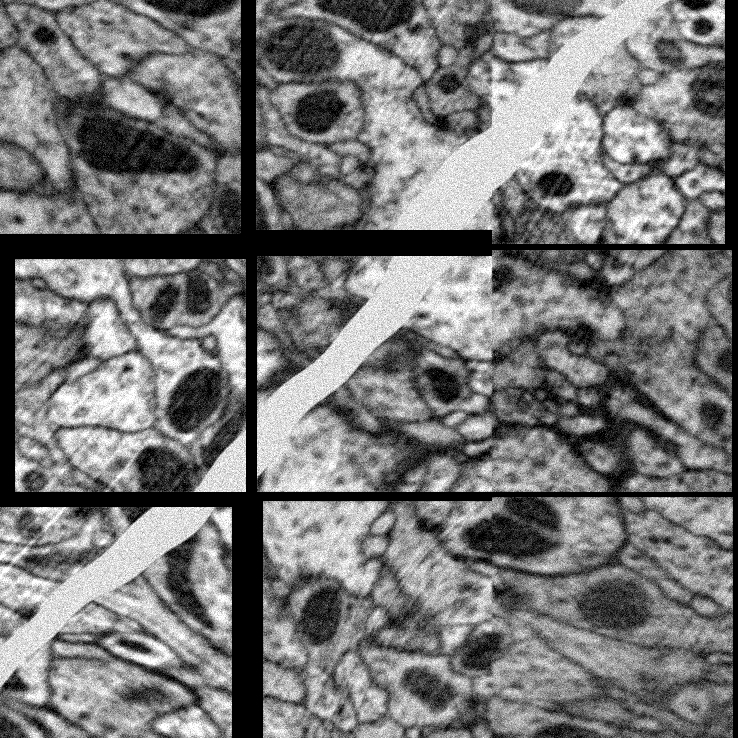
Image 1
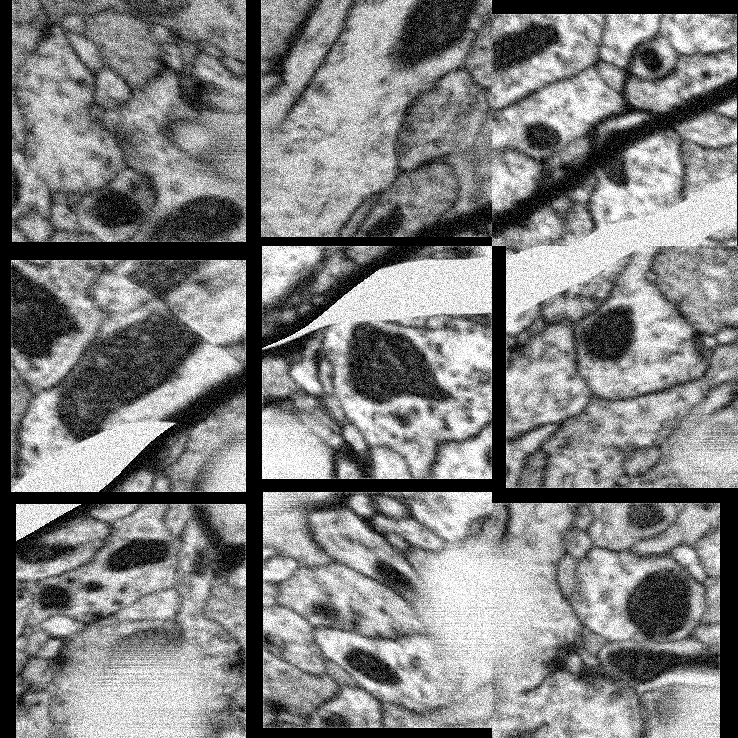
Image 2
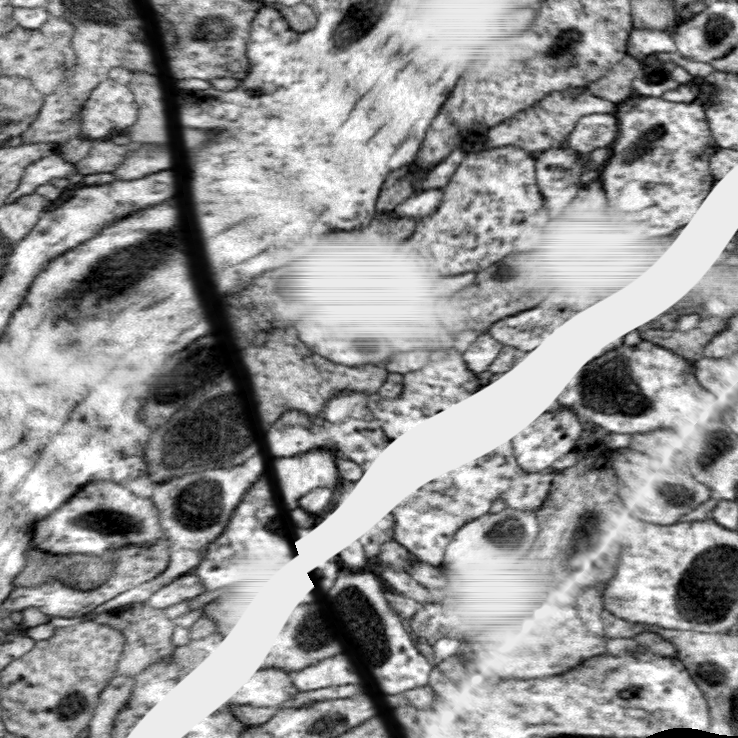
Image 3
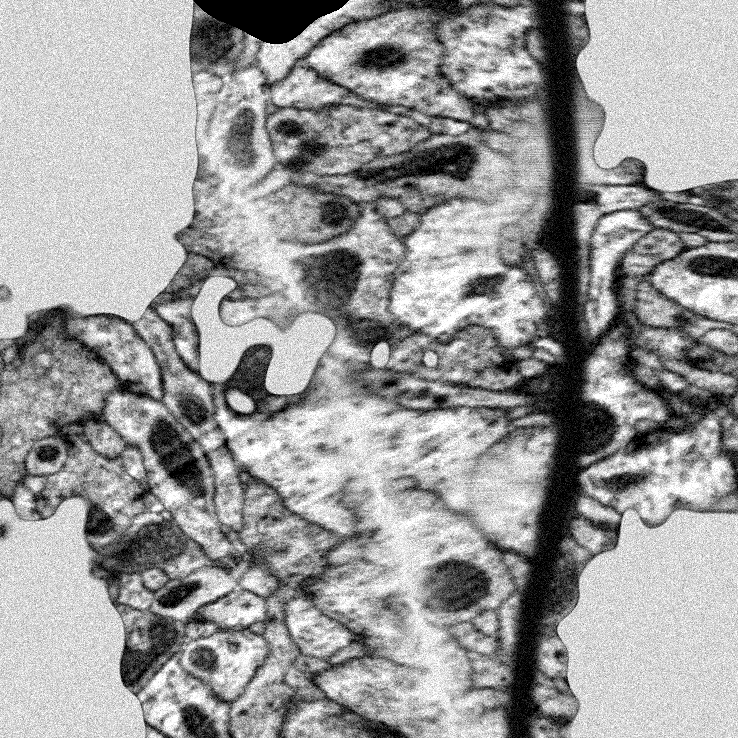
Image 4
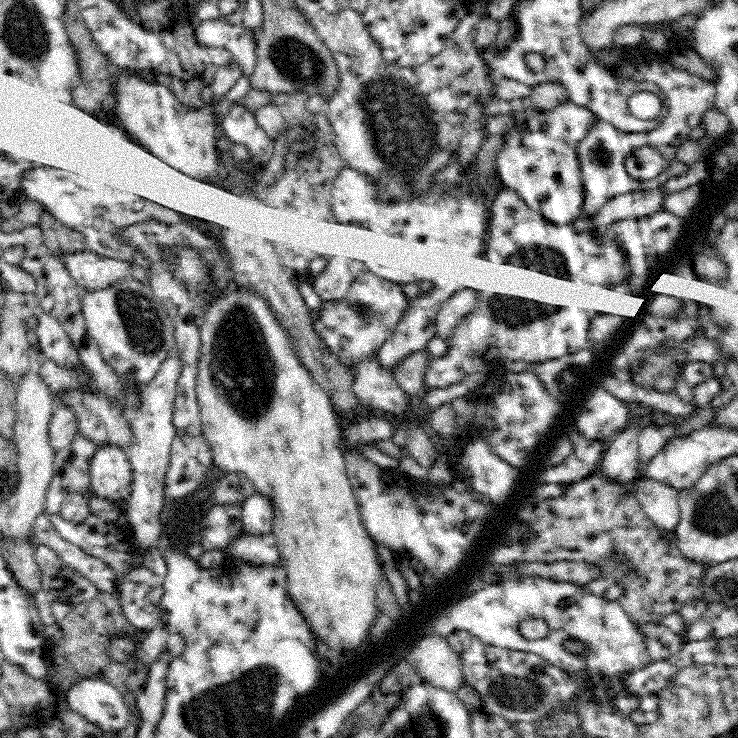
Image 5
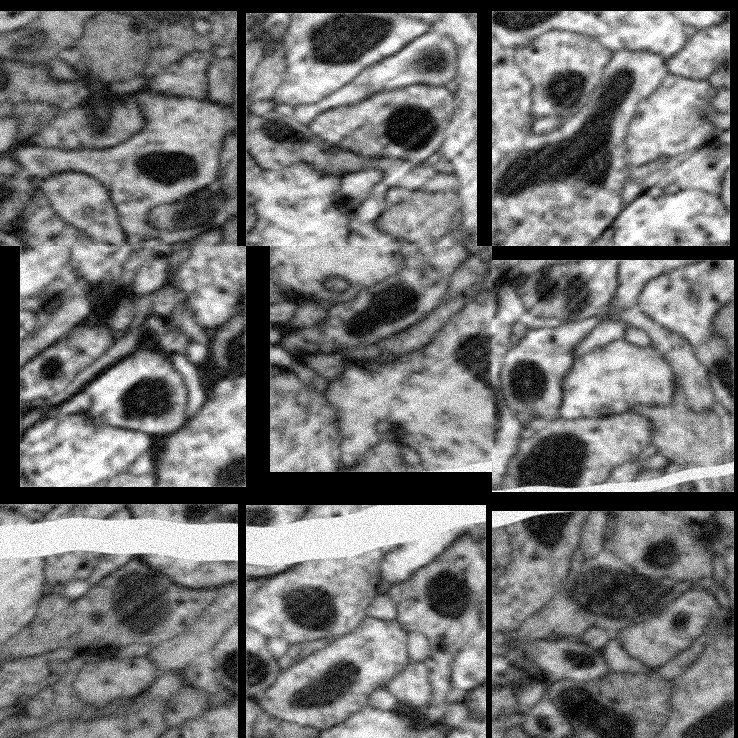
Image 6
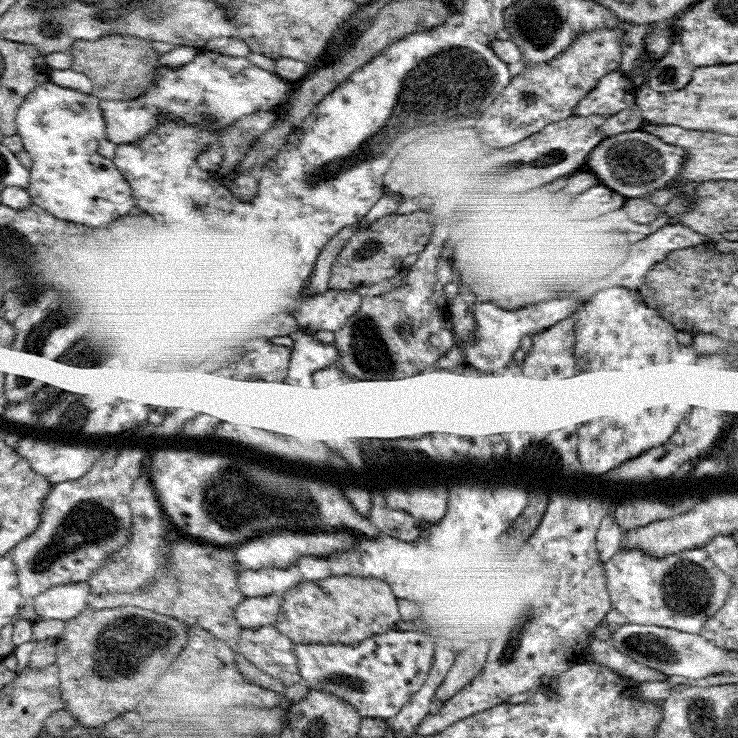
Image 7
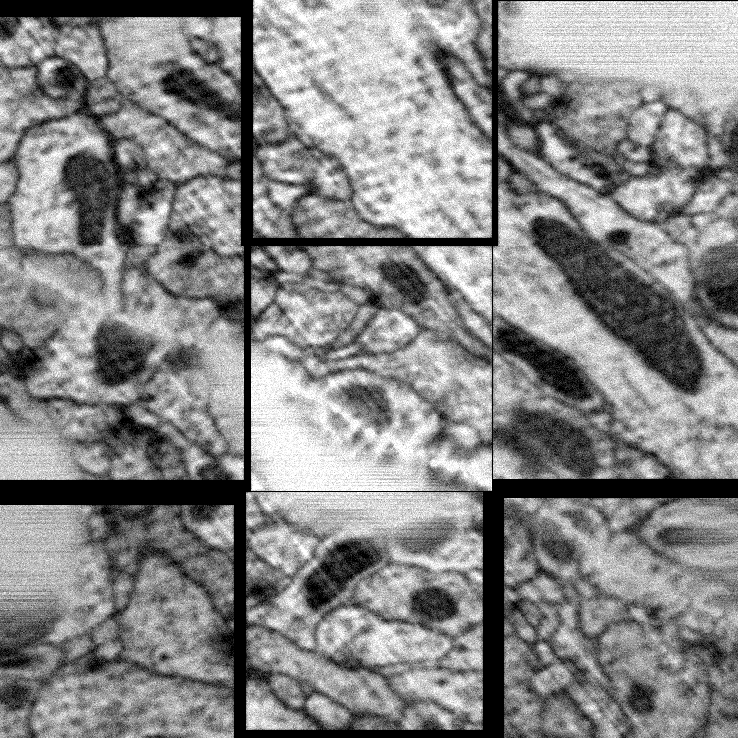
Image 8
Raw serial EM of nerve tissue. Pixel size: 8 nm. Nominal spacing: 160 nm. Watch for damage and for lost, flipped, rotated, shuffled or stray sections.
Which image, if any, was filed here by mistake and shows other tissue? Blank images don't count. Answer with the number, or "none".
5

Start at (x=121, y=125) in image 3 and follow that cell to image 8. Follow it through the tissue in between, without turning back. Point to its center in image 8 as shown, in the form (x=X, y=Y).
(x=642, y=126)

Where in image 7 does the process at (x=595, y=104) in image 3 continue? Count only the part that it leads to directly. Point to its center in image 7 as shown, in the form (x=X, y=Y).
(x=555, y=151)

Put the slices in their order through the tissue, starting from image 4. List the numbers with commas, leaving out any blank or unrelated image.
4, 6, 1, 7, 2, 8, 3

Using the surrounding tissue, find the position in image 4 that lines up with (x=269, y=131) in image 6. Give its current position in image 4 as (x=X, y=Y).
(x=480, y=151)

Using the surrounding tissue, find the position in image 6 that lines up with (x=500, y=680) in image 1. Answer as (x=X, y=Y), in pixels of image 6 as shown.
(x=214, y=700)

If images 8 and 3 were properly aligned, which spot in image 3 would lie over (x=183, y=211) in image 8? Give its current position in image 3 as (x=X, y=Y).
(x=519, y=195)

